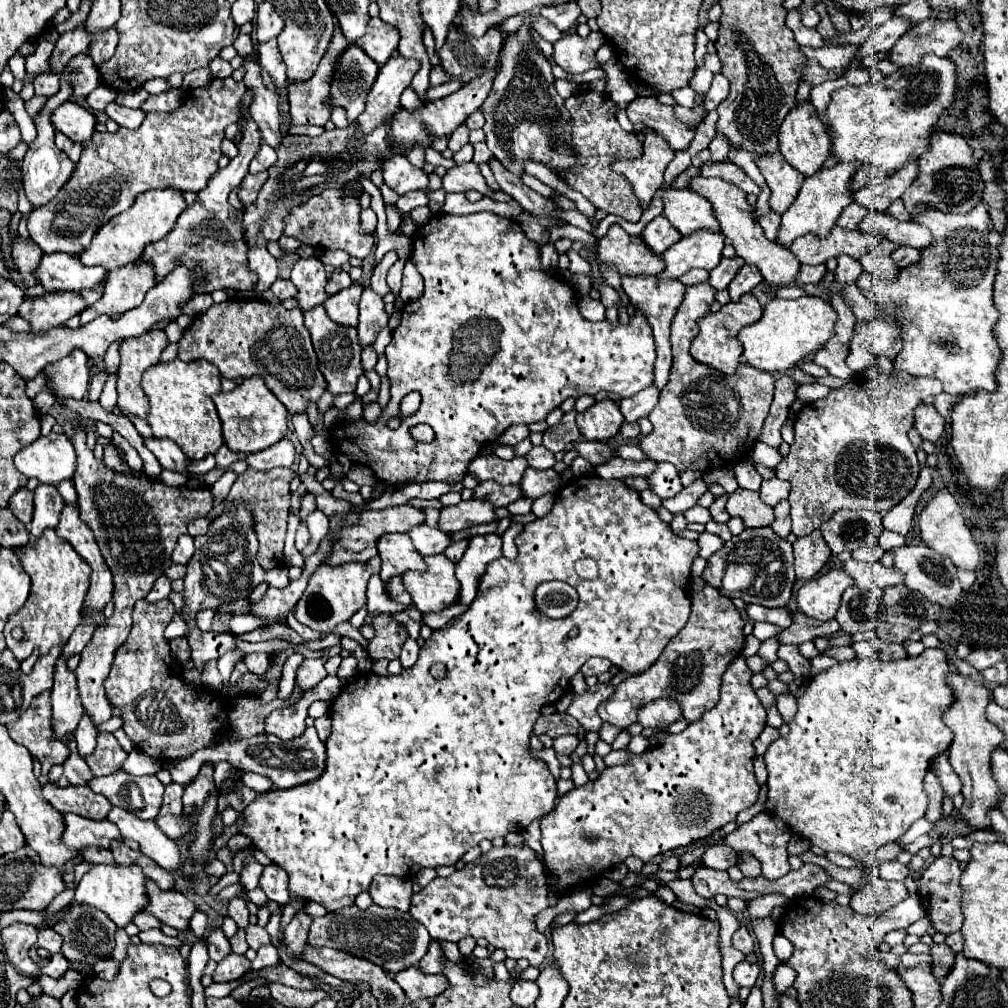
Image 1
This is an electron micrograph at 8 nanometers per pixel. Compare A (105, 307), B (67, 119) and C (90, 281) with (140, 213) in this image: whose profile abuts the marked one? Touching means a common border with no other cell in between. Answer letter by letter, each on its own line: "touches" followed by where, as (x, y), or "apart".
A: touches (122, 267)
B: apart
C: touches (92, 265)

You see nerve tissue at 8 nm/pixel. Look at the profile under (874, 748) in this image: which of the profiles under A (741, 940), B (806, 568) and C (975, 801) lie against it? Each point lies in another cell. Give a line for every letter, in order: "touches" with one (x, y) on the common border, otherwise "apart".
A: apart
B: apart
C: touches (946, 709)

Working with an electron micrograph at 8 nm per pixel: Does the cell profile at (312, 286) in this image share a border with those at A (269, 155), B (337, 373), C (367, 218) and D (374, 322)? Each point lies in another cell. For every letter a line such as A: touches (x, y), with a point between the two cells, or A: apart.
A: apart
B: touches (312, 307)
C: apart
D: apart

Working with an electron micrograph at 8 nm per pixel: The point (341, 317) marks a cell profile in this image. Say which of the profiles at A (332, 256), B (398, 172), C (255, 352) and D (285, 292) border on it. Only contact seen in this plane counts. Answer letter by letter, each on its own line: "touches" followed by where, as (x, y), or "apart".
A: apart
B: apart
C: apart
D: apart

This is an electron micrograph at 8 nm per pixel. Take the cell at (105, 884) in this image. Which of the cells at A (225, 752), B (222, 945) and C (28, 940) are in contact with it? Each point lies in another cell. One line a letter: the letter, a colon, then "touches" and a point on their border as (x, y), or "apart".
A: apart
B: apart
C: apart

